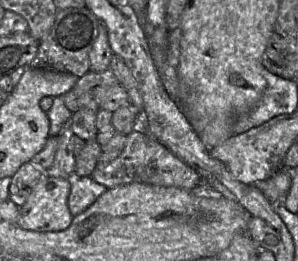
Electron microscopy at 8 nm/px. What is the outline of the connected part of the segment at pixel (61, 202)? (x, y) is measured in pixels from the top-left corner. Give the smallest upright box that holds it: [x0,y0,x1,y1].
[18,174,73,232]

